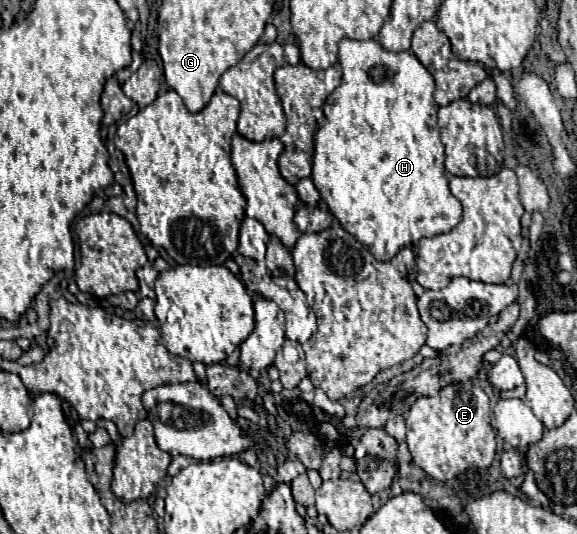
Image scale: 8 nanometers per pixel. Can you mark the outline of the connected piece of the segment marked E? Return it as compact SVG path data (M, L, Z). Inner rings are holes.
M471 381L447 385L435 397L419 397L403 417L407 421L407 445L413 455L413 463L437 481L453 479L457 473L467 469L487 469L495 457L495 431L491 427L489 397Z

